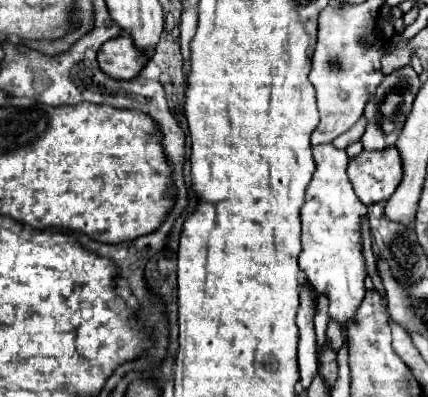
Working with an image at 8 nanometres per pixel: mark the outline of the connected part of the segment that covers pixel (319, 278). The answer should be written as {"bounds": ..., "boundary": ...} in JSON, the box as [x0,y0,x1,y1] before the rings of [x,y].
{"bounds":[299,144,367,352],"boundary":[[[333,144],[313,146],[313,156],[317,162],[317,170],[313,180],[305,190],[305,204],[301,208],[301,256],[299,268],[305,272],[311,286],[317,294],[325,294],[329,298],[329,318],[326,337],[329,346],[339,352],[347,338],[347,326],[355,320],[357,308],[365,298],[365,256],[363,256],[363,238],[361,238],[361,222],[367,216],[367,206],[357,198],[349,176],[347,164],[349,156],[345,150],[335,148]]]}

